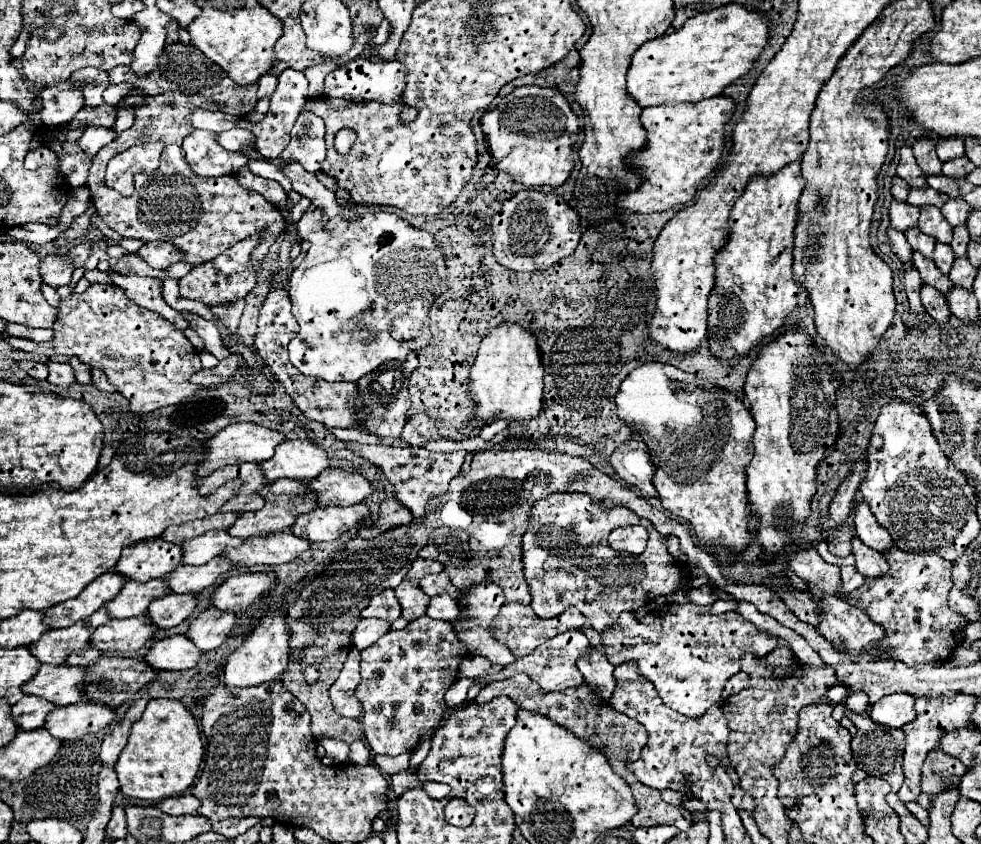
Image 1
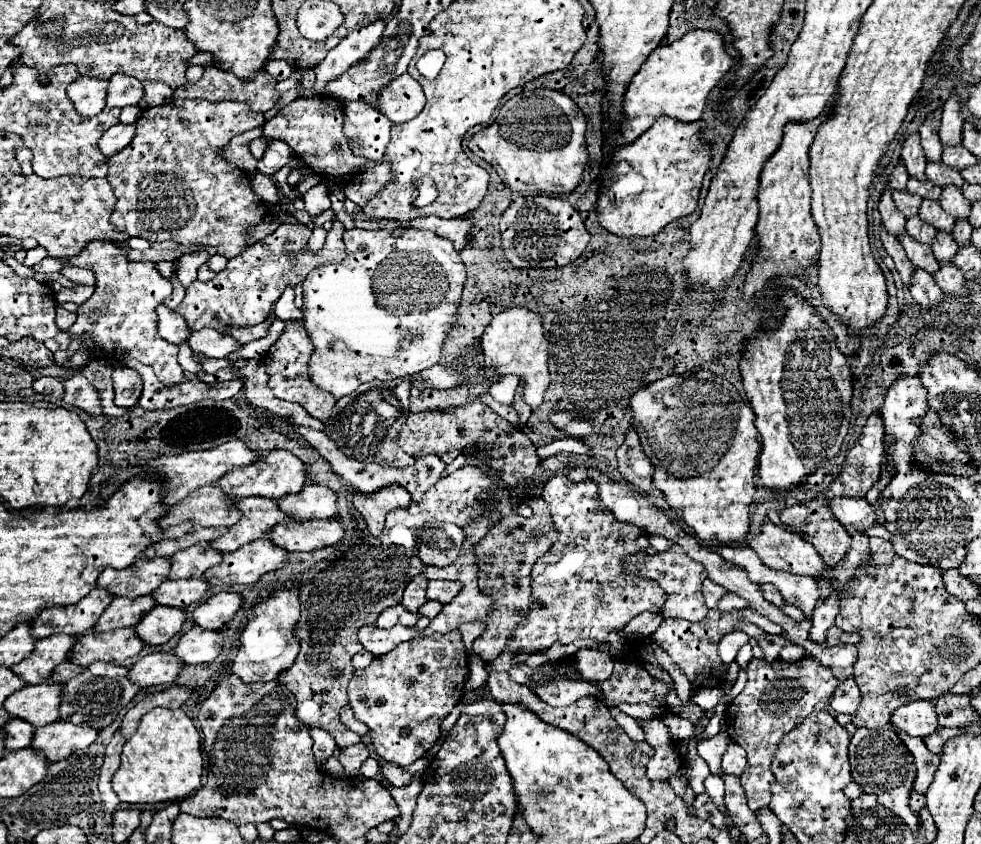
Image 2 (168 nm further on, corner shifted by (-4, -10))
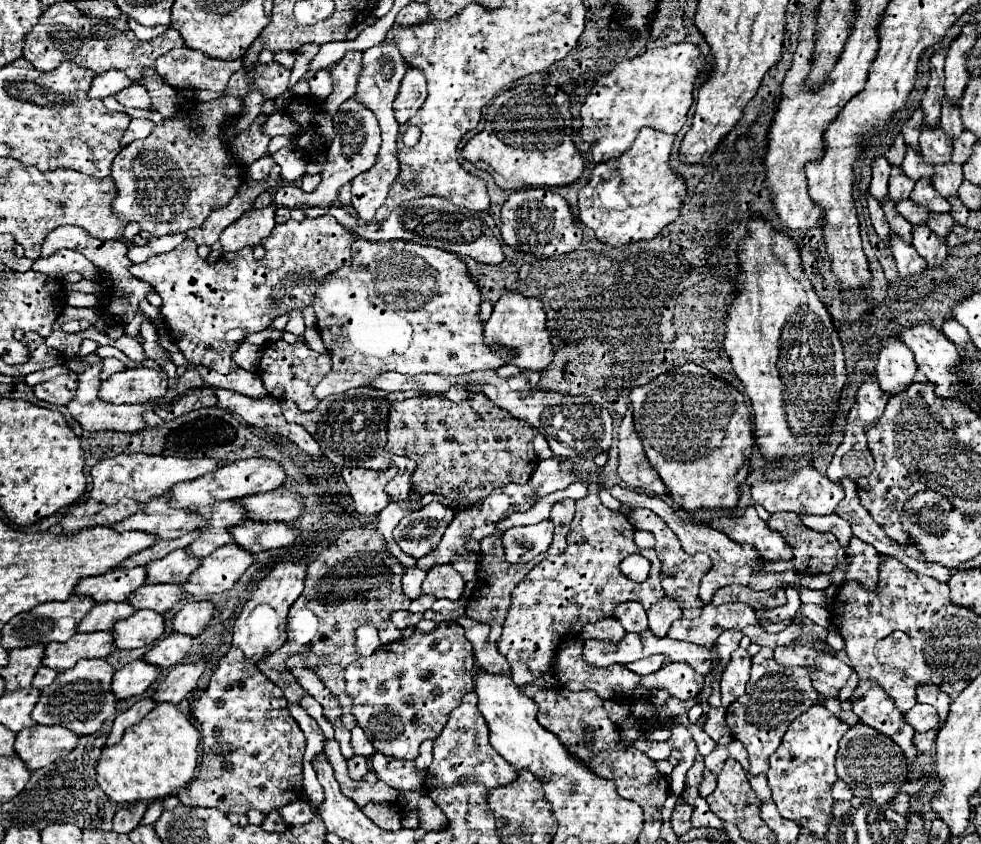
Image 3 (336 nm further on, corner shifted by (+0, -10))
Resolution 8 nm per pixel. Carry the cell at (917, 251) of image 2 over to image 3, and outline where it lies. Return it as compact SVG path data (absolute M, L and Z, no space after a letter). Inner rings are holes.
M886 198L886 200L882 202L882 208L884 208L886 220L888 220L888 224L890 224L890 230L892 230L894 234L898 234L902 240L912 242L912 232L910 232L910 230L912 230L912 224L898 214L896 204L894 204L890 198Z

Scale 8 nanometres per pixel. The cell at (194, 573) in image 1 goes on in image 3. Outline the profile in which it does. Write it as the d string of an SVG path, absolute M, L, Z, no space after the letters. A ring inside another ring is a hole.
M144 584L140 586L140 590L134 590L126 602L132 604L136 610L146 608L164 614L184 598L188 598L188 594L184 594L176 584Z

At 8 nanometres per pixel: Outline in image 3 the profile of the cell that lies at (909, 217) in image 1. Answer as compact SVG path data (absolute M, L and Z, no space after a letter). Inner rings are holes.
M892 166L890 180L888 180L888 196L894 202L898 202L898 200L904 200L904 198L910 198L912 188L914 188L912 178L908 178L904 174L904 170L900 170L900 166Z

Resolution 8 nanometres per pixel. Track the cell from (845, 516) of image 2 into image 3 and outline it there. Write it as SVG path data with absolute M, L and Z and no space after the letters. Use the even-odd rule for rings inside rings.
M800 468L796 470L790 478L780 478L780 480L758 480L750 486L752 500L754 504L760 504L766 508L770 514L788 510L796 514L832 514L838 506L838 502L844 498L844 488L840 482L832 482L826 474L818 472L816 468Z

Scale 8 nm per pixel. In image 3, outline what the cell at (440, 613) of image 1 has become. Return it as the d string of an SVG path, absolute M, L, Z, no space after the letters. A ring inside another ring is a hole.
M422 594L420 598L412 600L412 604L408 606L408 610L410 610L410 612L426 612L434 602L436 602L436 598L432 598L432 596L428 596L428 594Z

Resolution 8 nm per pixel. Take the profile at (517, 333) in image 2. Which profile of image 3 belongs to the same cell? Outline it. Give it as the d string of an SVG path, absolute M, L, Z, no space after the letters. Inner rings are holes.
M518 292L504 294L494 304L494 312L492 312L490 320L486 322L484 332L486 332L488 340L492 340L492 342L498 340L502 346L516 350L512 364L516 364L518 368L542 372L544 368L548 368L548 364L554 358L554 350L552 350L552 342L550 342L552 338L546 328L546 312L544 312L544 306L538 298L526 298Z

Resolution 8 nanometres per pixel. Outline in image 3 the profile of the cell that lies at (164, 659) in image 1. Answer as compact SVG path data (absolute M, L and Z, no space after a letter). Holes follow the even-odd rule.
M134 660L126 664L122 670L116 670L112 680L112 694L116 694L116 700L138 696L144 690L148 690L152 682L156 682L158 674L160 674L158 666L150 666L148 662Z

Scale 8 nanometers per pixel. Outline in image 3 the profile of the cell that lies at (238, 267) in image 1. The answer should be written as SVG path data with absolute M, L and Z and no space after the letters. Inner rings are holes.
M330 214L320 218L308 218L304 222L288 220L286 224L276 224L272 234L260 242L266 250L266 256L262 260L256 260L252 256L252 246L244 246L238 252L222 254L218 262L210 264L198 256L196 242L186 238L170 252L156 254L142 264L134 264L132 276L140 278L142 282L148 282L160 294L160 316L168 324L168 334L172 334L170 340L180 348L184 358L194 366L204 366L214 372L228 374L238 368L232 360L232 354L238 350L238 346L248 334L268 328L274 318L290 310L302 312L306 306L312 306L318 290L316 286L320 286L324 278L336 272L340 266L350 266L350 248L354 240L356 236L348 228L338 224L336 218Z

